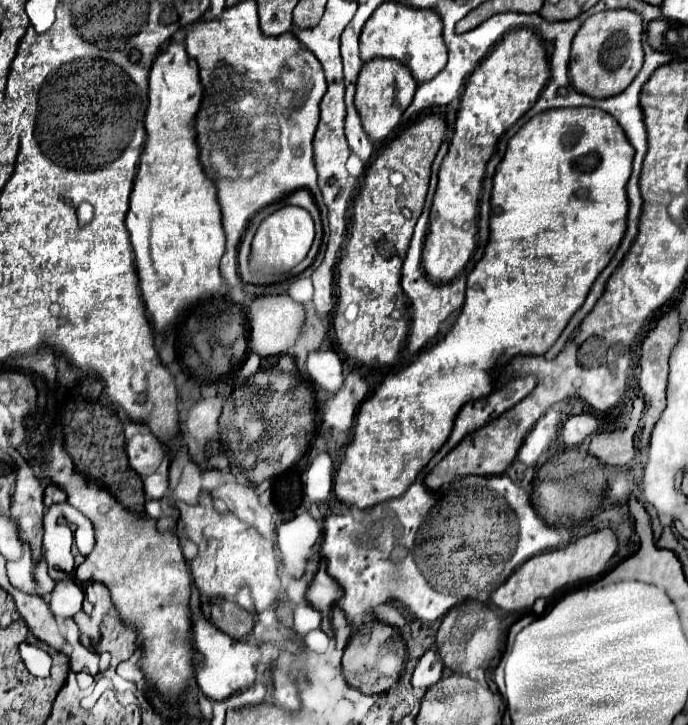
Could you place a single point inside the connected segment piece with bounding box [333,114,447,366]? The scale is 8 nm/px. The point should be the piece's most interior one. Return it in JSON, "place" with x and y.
{"place":[381,231]}

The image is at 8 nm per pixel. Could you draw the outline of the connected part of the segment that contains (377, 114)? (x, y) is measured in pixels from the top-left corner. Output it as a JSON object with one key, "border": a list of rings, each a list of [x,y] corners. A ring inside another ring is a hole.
{"border":[[[369,60],[369,62],[363,64],[363,68],[359,72],[359,78],[357,78],[355,108],[361,116],[361,122],[363,122],[363,128],[365,128],[367,136],[373,142],[385,140],[389,136],[389,132],[399,124],[401,114],[411,104],[415,90],[417,90],[415,78],[411,76],[411,72],[407,72],[407,68],[403,64],[399,64],[399,60]],[[395,86],[397,86],[399,106],[393,106],[393,98],[391,98]]]}

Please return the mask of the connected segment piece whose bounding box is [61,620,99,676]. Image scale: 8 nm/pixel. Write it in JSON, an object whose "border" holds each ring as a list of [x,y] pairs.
{"border":[[[65,620],[65,640],[67,644],[61,648],[61,652],[65,656],[69,656],[71,660],[71,670],[73,672],[87,672],[91,676],[95,676],[99,672],[97,662],[99,662],[99,655],[95,654],[93,650],[87,650],[85,646],[81,646],[79,642],[79,630],[75,626],[73,620]]]}

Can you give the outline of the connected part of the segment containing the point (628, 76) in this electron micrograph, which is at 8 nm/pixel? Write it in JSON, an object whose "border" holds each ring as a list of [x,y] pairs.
{"border":[[[603,10],[583,22],[573,38],[569,76],[577,92],[593,98],[609,98],[623,92],[643,66],[643,18],[635,10]]]}

